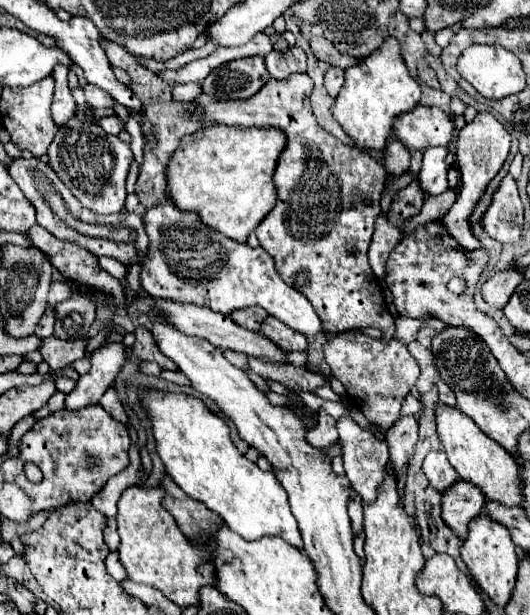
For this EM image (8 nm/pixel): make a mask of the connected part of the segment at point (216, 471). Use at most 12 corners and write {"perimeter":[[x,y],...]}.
{"perimeter":[[139,387],[165,471],[247,541],[303,549],[287,491],[225,419]]}

